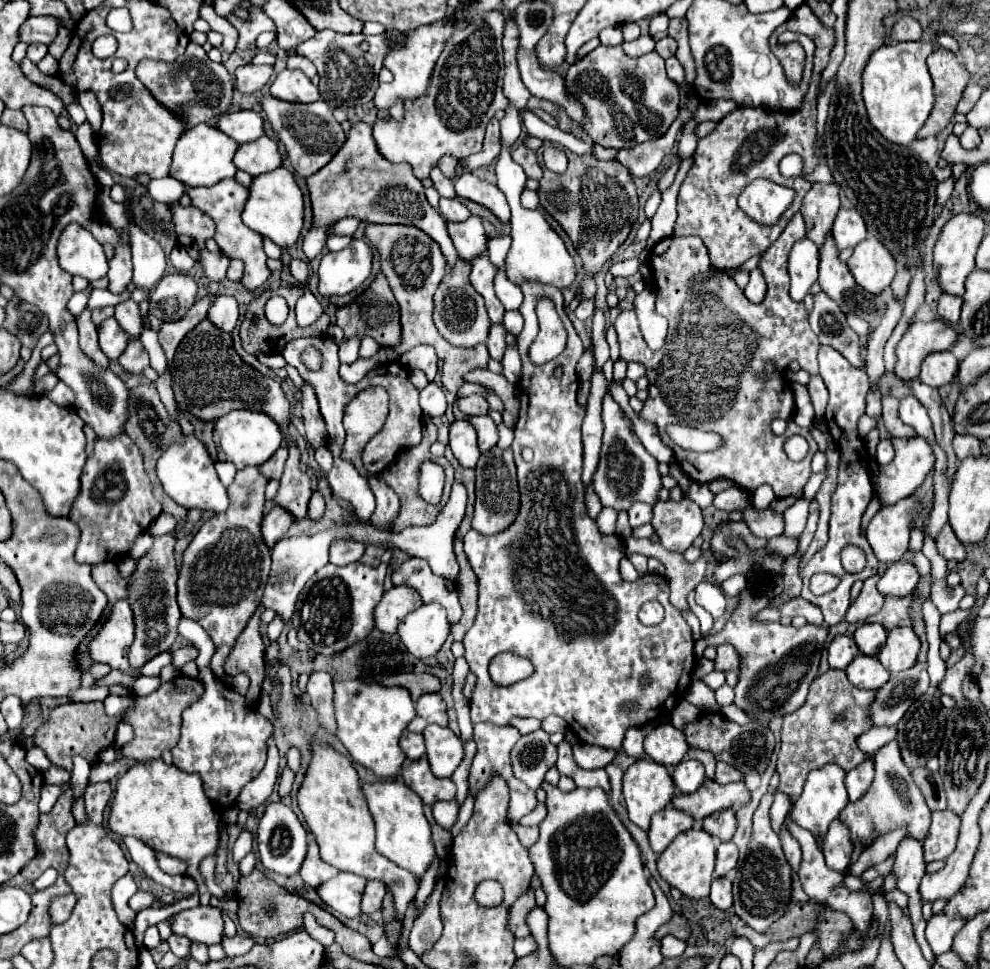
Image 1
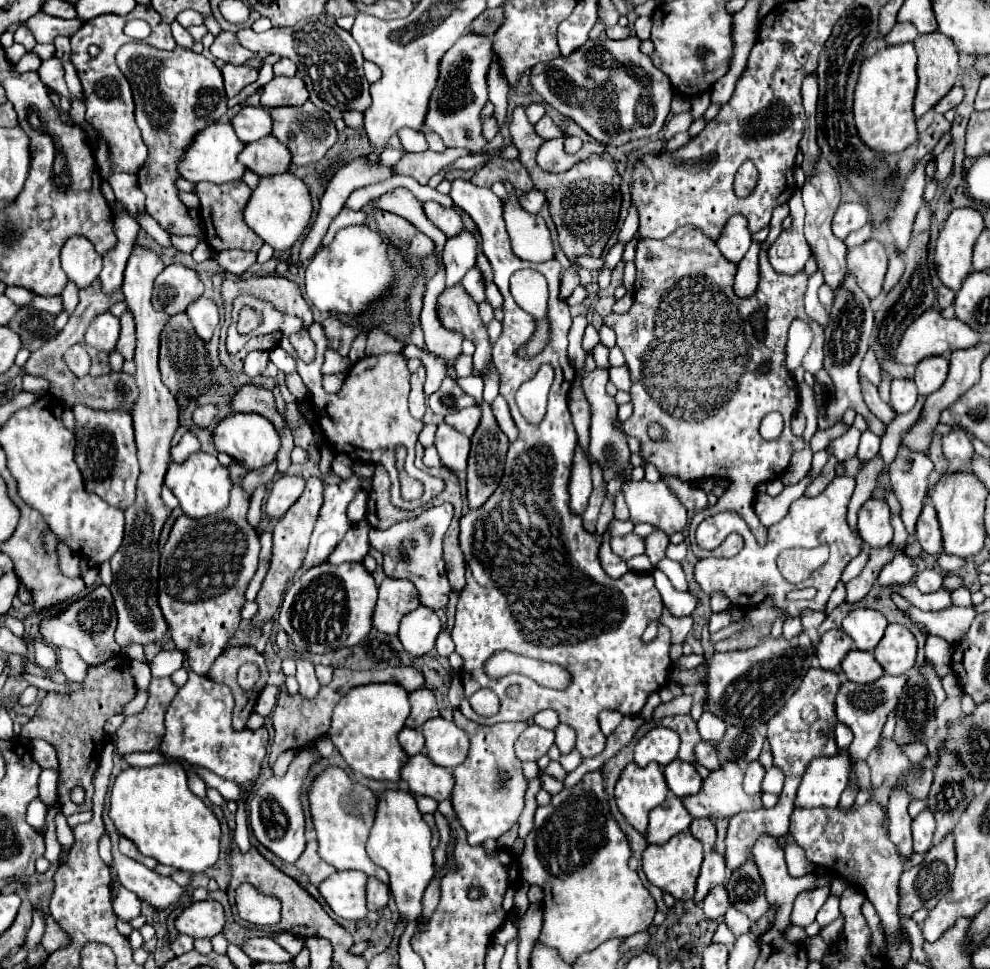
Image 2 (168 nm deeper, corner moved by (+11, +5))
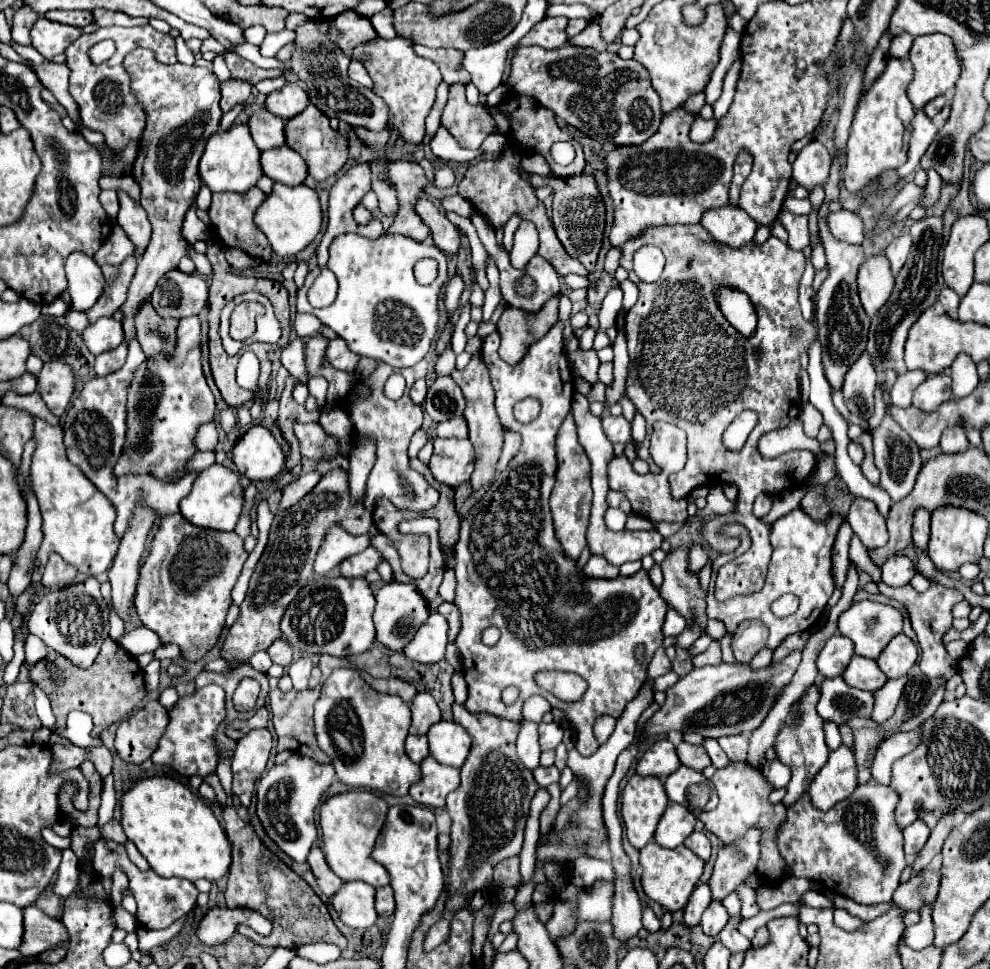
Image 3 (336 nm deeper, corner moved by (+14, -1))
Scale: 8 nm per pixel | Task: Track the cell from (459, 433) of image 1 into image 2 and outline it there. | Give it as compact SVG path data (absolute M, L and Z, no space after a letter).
M441 422L437 426L435 448L449 470L465 470L467 456L469 456L469 438L465 434Z

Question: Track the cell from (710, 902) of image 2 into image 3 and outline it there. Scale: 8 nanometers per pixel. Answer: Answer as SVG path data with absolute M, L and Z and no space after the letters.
M712 902L706 908L706 912L702 914L702 924L700 926L702 926L704 934L716 938L720 934L720 930L726 926L726 922L728 922L728 912L722 906L722 902Z

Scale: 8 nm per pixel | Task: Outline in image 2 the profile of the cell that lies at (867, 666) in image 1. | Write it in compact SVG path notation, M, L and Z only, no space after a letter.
M863 650L847 652L847 656L841 662L841 670L847 676L847 680L859 682L859 684L875 682L879 676L883 676L883 668L875 660L875 656Z

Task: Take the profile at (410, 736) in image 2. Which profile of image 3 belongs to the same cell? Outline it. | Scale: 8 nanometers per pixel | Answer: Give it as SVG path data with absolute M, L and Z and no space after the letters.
M408 736L406 738L406 754L412 762L420 764L426 756L430 756L428 750L428 738L426 736Z

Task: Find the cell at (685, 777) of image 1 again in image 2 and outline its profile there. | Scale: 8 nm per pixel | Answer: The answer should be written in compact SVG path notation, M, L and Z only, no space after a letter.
M679 758L673 760L671 764L667 764L663 772L665 772L665 780L669 784L669 790L679 798L695 794L701 788L701 776L697 774L695 766L687 764Z

